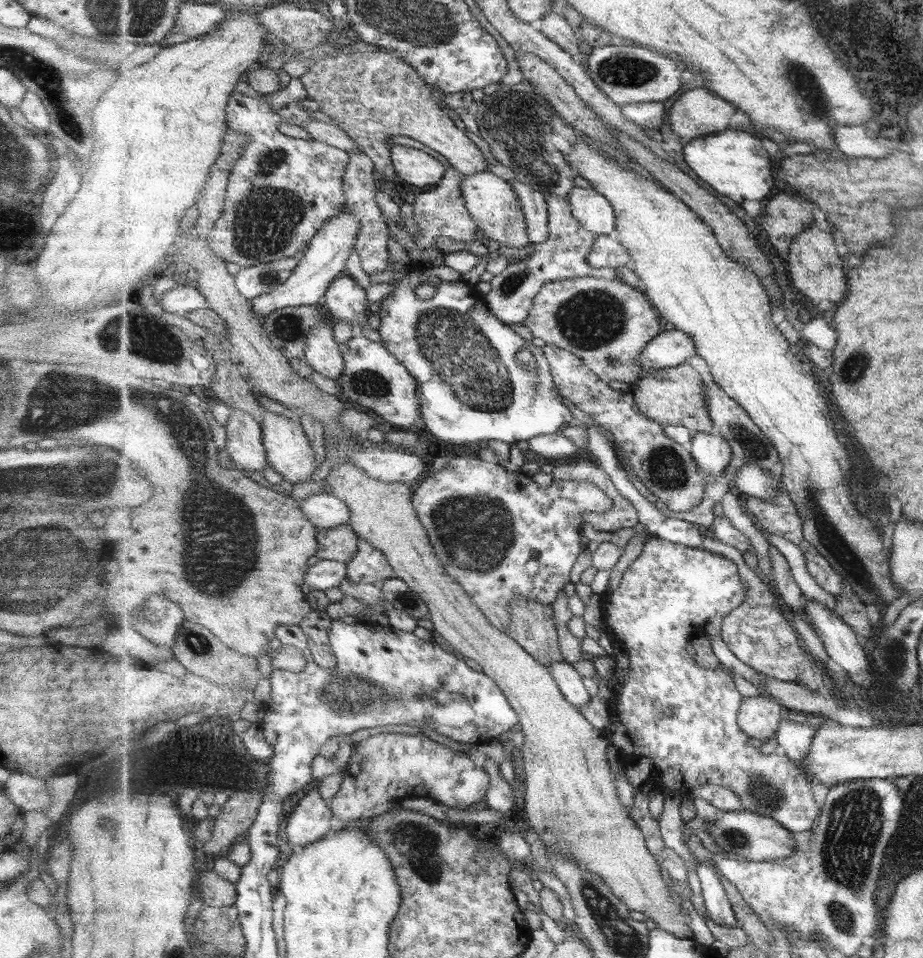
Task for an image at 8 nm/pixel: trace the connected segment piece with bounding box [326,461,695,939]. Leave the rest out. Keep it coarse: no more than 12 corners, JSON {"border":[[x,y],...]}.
{"border":[[351,461],[349,524],[519,714],[546,849],[695,939],[617,794],[607,730],[447,572],[416,484]]}

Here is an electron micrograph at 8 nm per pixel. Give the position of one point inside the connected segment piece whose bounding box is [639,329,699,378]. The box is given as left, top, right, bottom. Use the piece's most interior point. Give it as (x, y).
(671, 348)

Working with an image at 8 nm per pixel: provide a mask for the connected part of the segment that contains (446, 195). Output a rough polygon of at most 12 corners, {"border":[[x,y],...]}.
{"border":[[451,165],[443,181],[416,196],[417,246],[439,236],[462,243],[478,225],[461,190],[465,174]]}

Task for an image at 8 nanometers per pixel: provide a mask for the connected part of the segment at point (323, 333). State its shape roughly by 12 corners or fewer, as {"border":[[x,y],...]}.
{"border":[[333,320],[311,328],[307,362],[335,381],[345,370]]}

